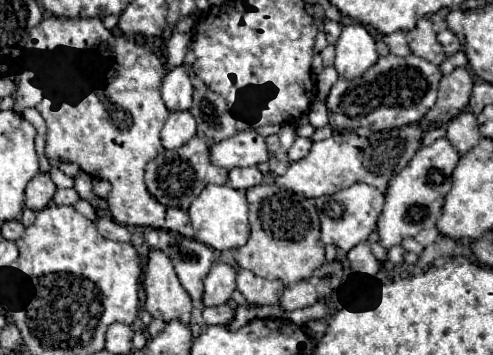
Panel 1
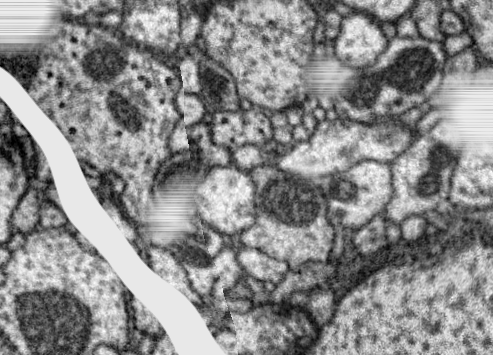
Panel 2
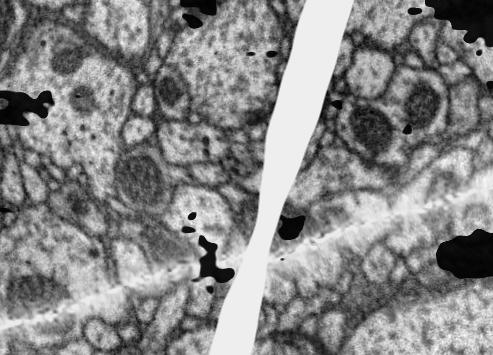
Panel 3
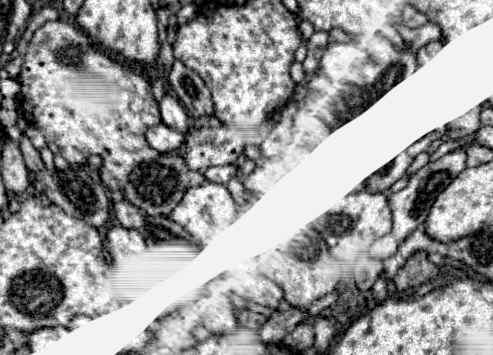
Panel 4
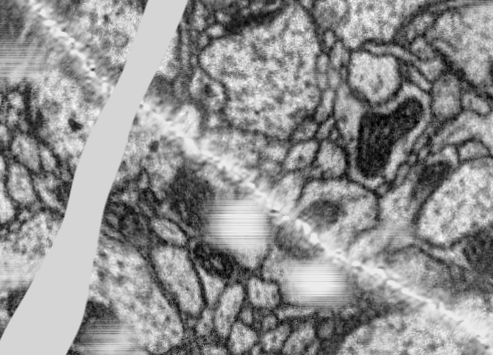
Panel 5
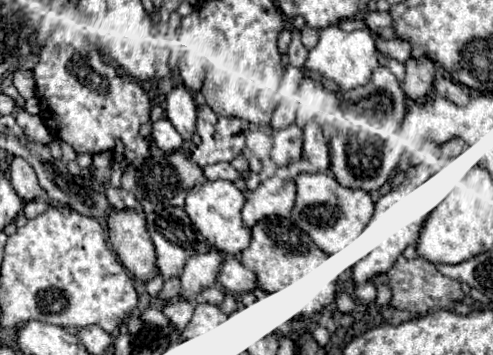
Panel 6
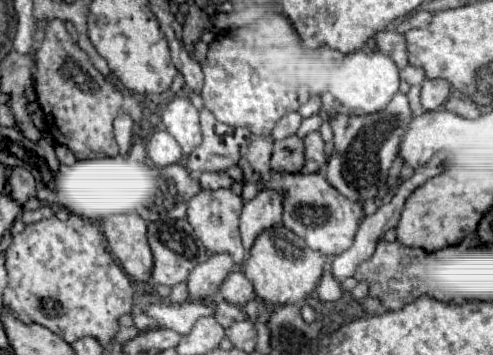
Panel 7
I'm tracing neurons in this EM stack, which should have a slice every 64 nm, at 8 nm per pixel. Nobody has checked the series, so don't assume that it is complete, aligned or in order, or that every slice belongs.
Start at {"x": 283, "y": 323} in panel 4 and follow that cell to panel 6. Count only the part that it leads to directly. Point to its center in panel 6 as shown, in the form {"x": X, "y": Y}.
{"x": 262, "y": 349}

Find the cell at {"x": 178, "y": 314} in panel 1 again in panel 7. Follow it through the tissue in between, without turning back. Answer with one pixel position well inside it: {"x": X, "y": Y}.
{"x": 126, "y": 231}

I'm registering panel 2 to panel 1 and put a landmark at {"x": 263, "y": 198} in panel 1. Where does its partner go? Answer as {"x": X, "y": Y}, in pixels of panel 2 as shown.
{"x": 270, "y": 178}

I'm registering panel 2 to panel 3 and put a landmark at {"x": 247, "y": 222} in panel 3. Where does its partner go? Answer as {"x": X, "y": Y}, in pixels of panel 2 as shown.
{"x": 268, "y": 203}

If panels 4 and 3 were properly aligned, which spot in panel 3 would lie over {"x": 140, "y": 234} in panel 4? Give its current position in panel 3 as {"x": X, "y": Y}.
{"x": 136, "y": 240}

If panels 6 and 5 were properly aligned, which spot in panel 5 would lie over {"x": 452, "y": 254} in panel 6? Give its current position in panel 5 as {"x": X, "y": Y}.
{"x": 441, "y": 236}

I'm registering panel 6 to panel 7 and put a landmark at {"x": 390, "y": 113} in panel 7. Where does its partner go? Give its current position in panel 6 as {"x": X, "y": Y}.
{"x": 373, "y": 97}

